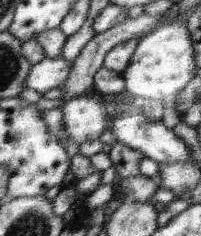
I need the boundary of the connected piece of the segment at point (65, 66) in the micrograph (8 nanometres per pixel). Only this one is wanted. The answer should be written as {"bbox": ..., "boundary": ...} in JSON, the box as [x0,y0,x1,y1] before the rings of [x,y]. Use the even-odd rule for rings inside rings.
{"bbox":[25,57,73,94],"boundary":[[[45,57],[40,63],[30,67],[31,71],[26,79],[25,87],[41,94],[61,87],[69,81],[69,76],[73,71],[72,63],[73,60],[62,57],[56,57],[56,59]]]}

